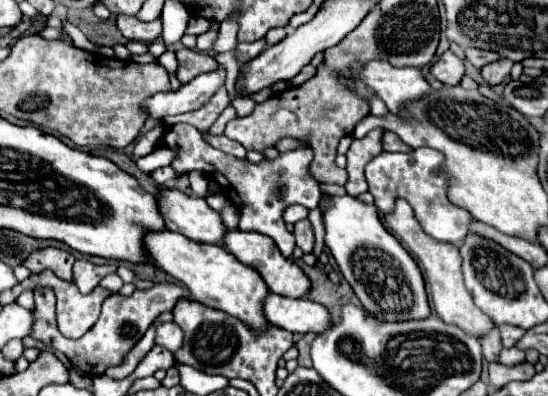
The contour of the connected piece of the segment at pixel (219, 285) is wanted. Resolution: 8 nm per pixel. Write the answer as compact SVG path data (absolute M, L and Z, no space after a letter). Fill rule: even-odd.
M149 231L143 237L145 251L149 259L163 271L167 271L171 277L181 281L191 297L207 307L225 311L243 323L251 327L265 327L265 315L261 313L261 297L269 293L265 281L261 281L261 275L253 271L251 267L237 261L229 251L225 251L219 245L205 245L191 241L189 237L173 231Z

